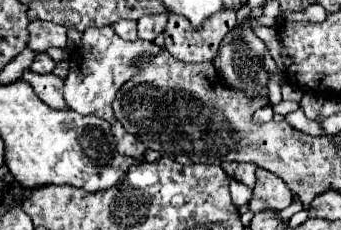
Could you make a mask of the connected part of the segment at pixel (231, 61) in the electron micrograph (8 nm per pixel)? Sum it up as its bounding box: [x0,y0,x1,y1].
[213,19,269,93]

